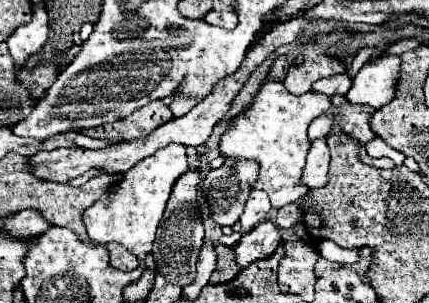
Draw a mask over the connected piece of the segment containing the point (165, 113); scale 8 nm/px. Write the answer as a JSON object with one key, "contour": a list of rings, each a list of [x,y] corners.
{"contour":[[[154,100],[124,120],[116,120],[114,124],[102,124],[98,128],[80,130],[80,132],[88,134],[92,138],[106,140],[106,142],[120,142],[120,140],[132,140],[132,138],[148,136],[154,128],[158,128],[160,124],[164,124],[172,118],[174,118],[172,110],[162,100]]]}

